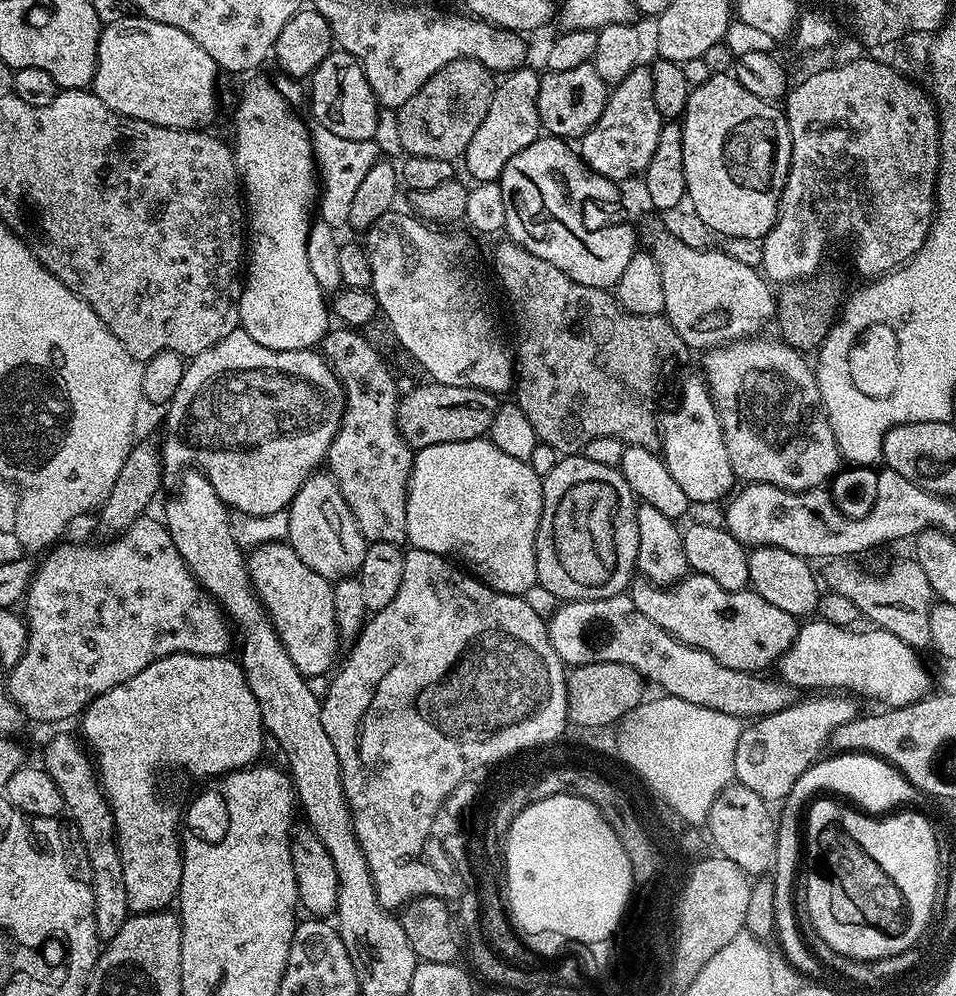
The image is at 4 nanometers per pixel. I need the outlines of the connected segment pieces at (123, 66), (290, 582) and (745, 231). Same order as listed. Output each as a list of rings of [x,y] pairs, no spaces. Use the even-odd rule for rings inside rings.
[[[133,14],[122,18],[122,22],[110,22],[101,27],[96,73],[90,88],[106,102],[106,106],[110,106],[110,110],[123,116],[167,128],[196,128],[216,112],[216,75],[218,69],[214,58],[210,58],[190,34],[182,34],[178,26],[166,26],[166,22],[154,22]]]
[[[286,542],[258,545],[246,556],[256,597],[264,604],[278,638],[305,678],[320,676],[336,660],[333,581],[322,578]]]
[[[732,74],[709,75],[708,80],[693,87],[680,124],[682,162],[686,170],[687,203],[712,232],[732,240],[763,241],[774,226],[780,209],[780,195],[788,177],[792,139],[788,119],[775,103],[756,97],[739,84]]]

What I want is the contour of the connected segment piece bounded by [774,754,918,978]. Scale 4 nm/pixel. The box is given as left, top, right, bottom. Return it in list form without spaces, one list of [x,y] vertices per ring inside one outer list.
[[[832,754],[832,757],[830,757],[829,760],[824,760],[824,759],[825,758],[817,759],[816,763],[811,764],[806,769],[806,771],[804,771],[804,773],[802,774],[802,778],[798,778],[798,782],[794,782],[794,790],[790,790],[790,794],[782,802],[781,808],[784,808],[784,809],[782,809],[781,812],[778,812],[778,823],[776,826],[776,862],[774,865],[774,883],[776,885],[776,889],[774,890],[774,922],[776,923],[776,930],[774,933],[774,940],[777,940],[777,942],[780,943],[780,952],[782,955],[784,955],[785,962],[788,963],[789,966],[792,967],[794,971],[801,972],[801,974],[804,976],[812,976],[812,977],[808,977],[808,978],[816,978],[816,975],[818,975],[819,973],[821,974],[822,967],[821,967],[821,963],[818,960],[816,960],[815,957],[812,956],[810,950],[807,948],[807,942],[804,938],[804,934],[803,934],[803,932],[800,931],[800,928],[797,924],[796,906],[795,906],[794,899],[793,899],[794,881],[795,881],[796,875],[798,873],[798,865],[801,863],[801,860],[802,860],[802,852],[801,852],[801,849],[798,847],[798,832],[797,832],[797,836],[796,836],[796,815],[799,814],[800,807],[802,807],[801,808],[801,812],[802,812],[802,809],[805,807],[805,805],[807,805],[809,803],[809,801],[811,801],[813,799],[813,797],[815,797],[817,794],[820,794],[820,793],[815,794],[815,792],[820,792],[823,790],[823,788],[825,788],[825,790],[828,791],[828,792],[825,792],[828,794],[836,794],[836,793],[832,793],[832,792],[841,792],[842,795],[849,796],[849,798],[848,797],[844,797],[844,798],[847,798],[849,801],[851,801],[851,803],[853,805],[859,806],[861,809],[863,809],[863,811],[865,811],[869,814],[888,814],[888,813],[891,813],[893,810],[899,809],[901,806],[911,805],[908,803],[910,803],[911,800],[914,798],[917,799],[917,796],[918,796],[918,793],[916,791],[916,787],[914,787],[914,785],[912,783],[910,783],[909,780],[906,779],[906,777],[900,771],[898,771],[898,769],[892,767],[892,765],[890,765],[890,764],[887,764],[885,762],[885,760],[879,760],[876,756],[870,756],[867,754]]]

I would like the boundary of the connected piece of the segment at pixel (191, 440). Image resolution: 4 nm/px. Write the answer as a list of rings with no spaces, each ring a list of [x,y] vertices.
[[[237,330],[226,334],[226,338],[222,338],[222,342],[218,342],[214,346],[210,346],[210,350],[191,357],[187,361],[182,374],[182,383],[178,385],[178,390],[172,401],[167,404],[166,412],[168,412],[168,417],[164,420],[164,442],[162,441],[163,475],[168,478],[170,476],[176,478],[185,470],[199,470],[204,473],[210,486],[214,486],[218,498],[222,498],[222,502],[227,504],[229,509],[245,512],[248,515],[264,516],[285,511],[302,485],[319,469],[316,467],[319,464],[321,467],[325,463],[330,450],[330,442],[338,434],[340,423],[344,417],[344,385],[340,383],[340,379],[319,351],[306,348],[282,350],[281,352],[270,350],[266,346],[254,342],[254,338],[250,338],[250,334]]]

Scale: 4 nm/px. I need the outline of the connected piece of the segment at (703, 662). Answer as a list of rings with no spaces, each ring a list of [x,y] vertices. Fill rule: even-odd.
[[[628,594],[561,603],[546,623],[550,642],[565,665],[593,664],[595,660],[622,662],[634,666],[649,685],[657,684],[661,693],[682,702],[694,702],[694,706],[722,710],[741,718],[759,718],[778,714],[778,710],[786,710],[798,699],[797,689],[790,684],[776,678],[766,680],[765,675],[754,672],[730,670],[730,666],[722,666],[706,650],[675,640],[662,626],[654,626]]]

